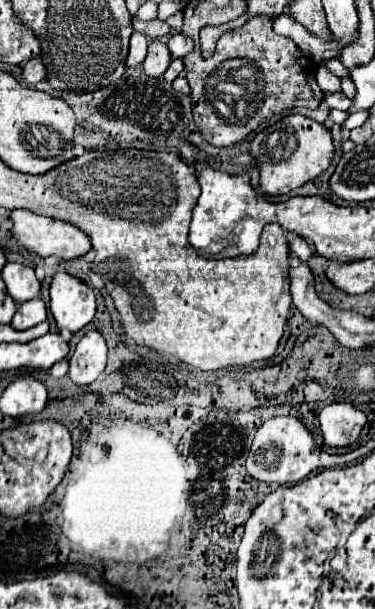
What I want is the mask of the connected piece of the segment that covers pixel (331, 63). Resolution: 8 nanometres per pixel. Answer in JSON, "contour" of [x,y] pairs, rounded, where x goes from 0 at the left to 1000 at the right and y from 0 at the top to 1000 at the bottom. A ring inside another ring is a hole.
{"contour":[[[901,95],[872,99],[861,102],[861,107],[872,108],[872,112],[904,128],[933,125],[933,117],[917,110]]]}

